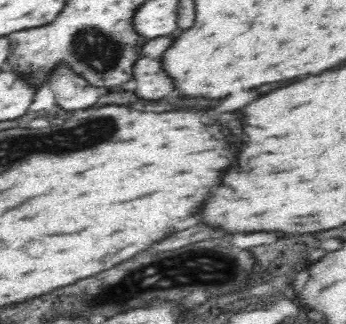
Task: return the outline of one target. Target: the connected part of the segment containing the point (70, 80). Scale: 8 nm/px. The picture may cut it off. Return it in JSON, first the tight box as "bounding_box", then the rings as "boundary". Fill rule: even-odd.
{"bounding_box":[43,62,99,111],"boundary":[[[57,62],[44,75],[43,82],[57,98],[57,107],[67,111],[83,110],[99,100],[99,87],[93,86],[66,62]]]}

